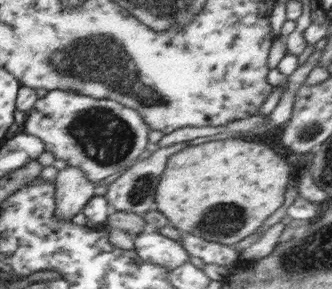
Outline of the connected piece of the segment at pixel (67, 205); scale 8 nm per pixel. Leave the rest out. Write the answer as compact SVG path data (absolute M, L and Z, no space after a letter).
M68 165L57 171L55 182L58 218L63 222L72 221L95 196L96 183L81 168Z

